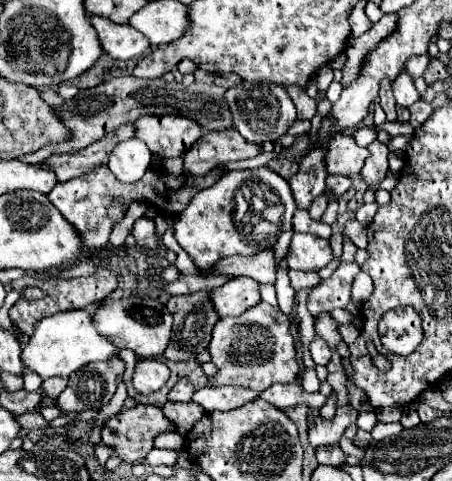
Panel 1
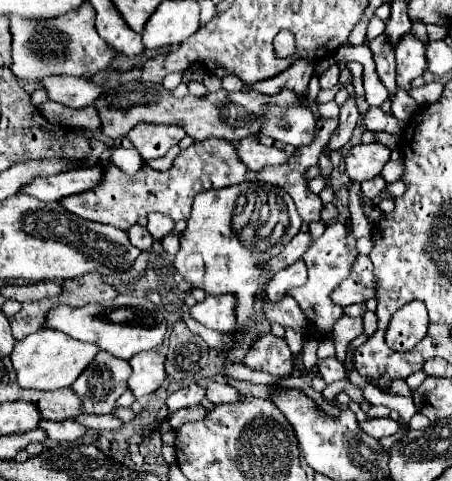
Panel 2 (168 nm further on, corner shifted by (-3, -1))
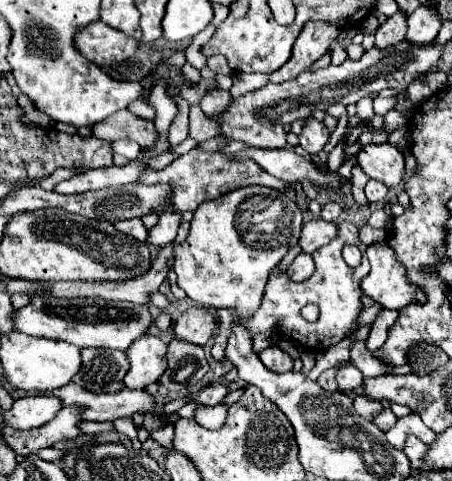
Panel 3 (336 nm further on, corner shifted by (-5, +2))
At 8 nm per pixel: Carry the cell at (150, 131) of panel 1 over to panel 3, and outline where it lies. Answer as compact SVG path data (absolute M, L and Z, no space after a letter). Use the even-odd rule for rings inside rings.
M119 110L119 112L107 116L103 122L95 124L93 136L101 138L101 140L109 140L109 142L127 138L127 140L137 142L143 150L153 148L159 140L159 132L157 132L153 120L137 118L129 110Z

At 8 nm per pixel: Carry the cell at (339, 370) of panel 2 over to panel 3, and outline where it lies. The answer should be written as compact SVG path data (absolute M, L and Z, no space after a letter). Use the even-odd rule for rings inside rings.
M347 366L347 368L339 368L335 380L339 384L339 390L351 390L351 388L359 388L361 386L363 374L355 366Z

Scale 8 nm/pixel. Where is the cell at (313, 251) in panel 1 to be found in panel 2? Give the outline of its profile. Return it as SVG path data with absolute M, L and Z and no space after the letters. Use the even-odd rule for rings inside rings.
M339 221L327 225L327 231L319 239L315 239L313 245L307 249L307 253L303 255L303 261L309 269L309 281L303 287L290 289L287 294L299 303L305 319L309 321L311 333L317 341L327 337L331 333L335 321L339 317L343 317L343 307L339 307L337 303L331 301L331 291L335 291L335 287L339 287L339 283L343 279L347 279L347 275L351 275L355 257L357 257L357 249L347 247L347 227Z

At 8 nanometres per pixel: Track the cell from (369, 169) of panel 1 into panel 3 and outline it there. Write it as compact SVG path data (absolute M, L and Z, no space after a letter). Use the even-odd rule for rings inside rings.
M369 180L367 182L367 188L365 188L365 194L369 198L369 202L379 202L379 200L385 200L387 198L387 192L389 188L377 180Z

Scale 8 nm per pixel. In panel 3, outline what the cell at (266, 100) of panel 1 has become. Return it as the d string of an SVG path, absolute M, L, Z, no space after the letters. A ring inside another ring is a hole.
M309 116L299 134L299 146L309 154L319 154L327 142L329 142L329 130L325 128L325 124Z

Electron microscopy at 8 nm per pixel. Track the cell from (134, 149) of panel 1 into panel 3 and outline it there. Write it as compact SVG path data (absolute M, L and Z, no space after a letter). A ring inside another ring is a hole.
M115 140L113 142L113 152L123 154L127 160L135 160L135 156L141 152L141 146L131 142L131 140Z

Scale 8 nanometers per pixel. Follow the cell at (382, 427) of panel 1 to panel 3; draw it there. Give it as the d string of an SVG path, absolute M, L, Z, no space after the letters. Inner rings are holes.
M358 395L353 401L355 411L368 421L372 421L374 416L383 408L381 403L371 401L363 395Z

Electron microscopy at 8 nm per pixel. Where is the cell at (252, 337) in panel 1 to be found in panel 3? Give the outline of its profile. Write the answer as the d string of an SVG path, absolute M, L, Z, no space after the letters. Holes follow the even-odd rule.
M269 346L259 354L261 362L273 372L289 372L293 368L293 358L279 346Z

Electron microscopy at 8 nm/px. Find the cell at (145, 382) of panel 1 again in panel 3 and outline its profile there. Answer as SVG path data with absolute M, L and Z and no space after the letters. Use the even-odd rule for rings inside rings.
M147 334L141 340L135 340L125 354L131 362L131 368L123 380L127 388L143 390L149 384L155 384L167 368L167 344L157 336Z

